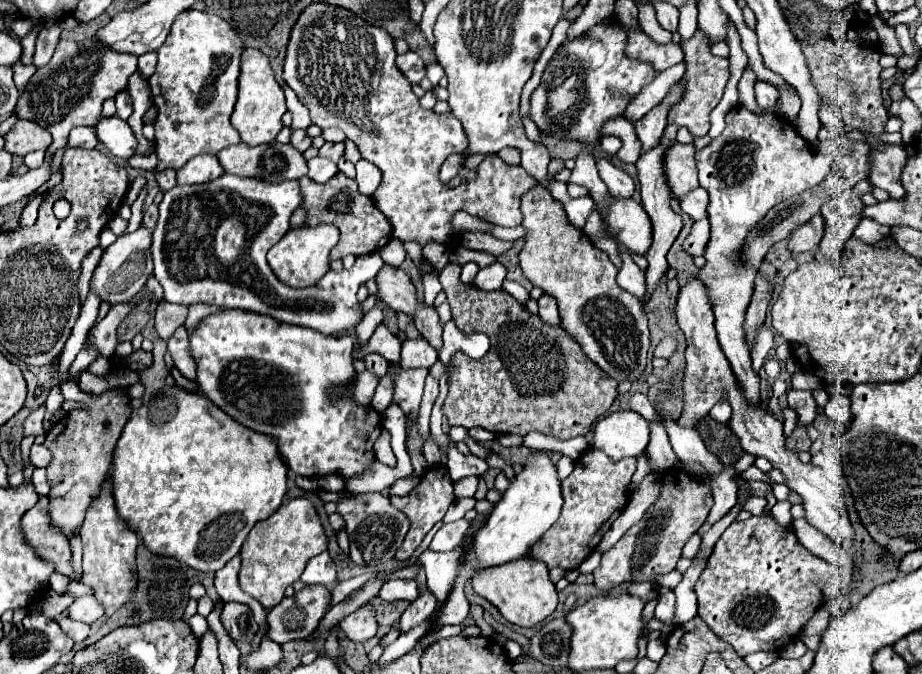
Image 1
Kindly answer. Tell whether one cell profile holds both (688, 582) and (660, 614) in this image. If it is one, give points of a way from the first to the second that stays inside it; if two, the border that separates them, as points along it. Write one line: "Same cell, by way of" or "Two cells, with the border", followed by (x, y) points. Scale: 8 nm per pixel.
Two cells, with the border (673, 590), (677, 598), (677, 602), (675, 602), (675, 616), (673, 616), (674, 625)

